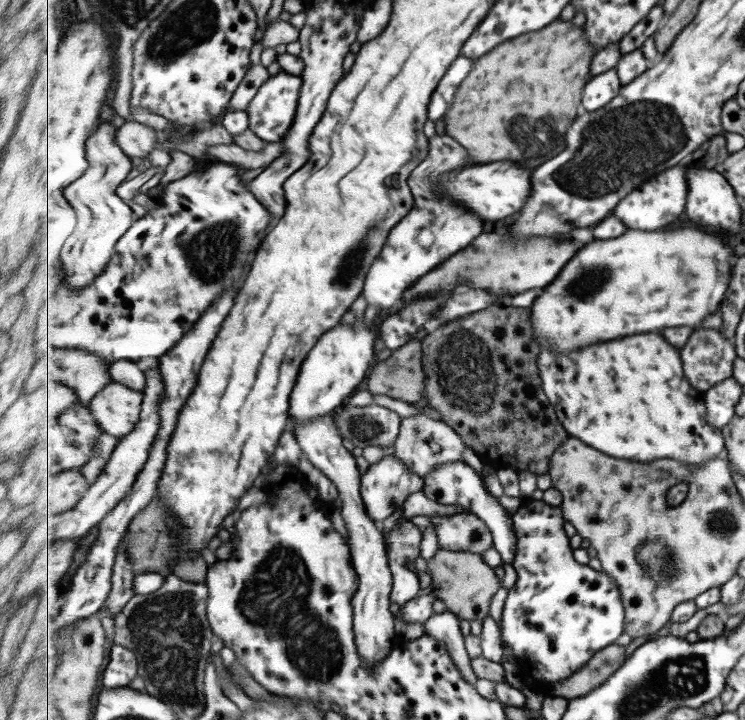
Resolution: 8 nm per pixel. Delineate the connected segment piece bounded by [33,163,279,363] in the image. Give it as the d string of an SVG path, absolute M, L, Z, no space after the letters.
M217 163L166 185L158 208L135 220L117 242L116 254L105 272L89 288L79 290L79 294L75 289L71 292L69 284L62 283L57 290L57 312L51 312L49 300L44 301L36 312L33 350L85 350L111 363L121 359L138 361L149 356L159 358L171 351L199 323L213 302L247 278L249 271L244 266L253 262L253 254L271 231L273 222L277 224L279 220L265 209L249 183L241 182L244 170L247 169Z

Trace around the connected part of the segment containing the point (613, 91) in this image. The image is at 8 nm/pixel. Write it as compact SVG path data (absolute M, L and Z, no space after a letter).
M616 68L592 77L584 88L585 100L582 100L581 111L593 112L606 107L620 94L623 86L620 73Z

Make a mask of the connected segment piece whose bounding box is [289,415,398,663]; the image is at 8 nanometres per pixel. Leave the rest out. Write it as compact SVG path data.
M332 415L311 423L290 424L291 432L296 442L308 459L336 485L343 502L341 515L349 534L348 543L353 549L353 562L360 576L360 587L353 597L357 645L360 646L361 657L367 663L382 662L393 651L396 633L396 615L391 612L392 588L394 576L387 553L387 543L380 530L378 522L368 515L368 509L362 496L362 475L355 467L357 460L348 448L343 446L343 440Z

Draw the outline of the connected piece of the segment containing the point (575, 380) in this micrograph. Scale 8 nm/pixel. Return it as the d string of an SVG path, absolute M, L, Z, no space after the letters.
M637 334L605 344L593 344L571 354L555 354L553 350L548 345L543 346L538 356L540 375L544 391L571 437L580 438L609 456L639 462L673 458L688 464L702 464L706 460L718 458L726 450L724 433L707 421L706 392L690 383L683 372L681 352L673 348L673 344L669 344L663 336Z

